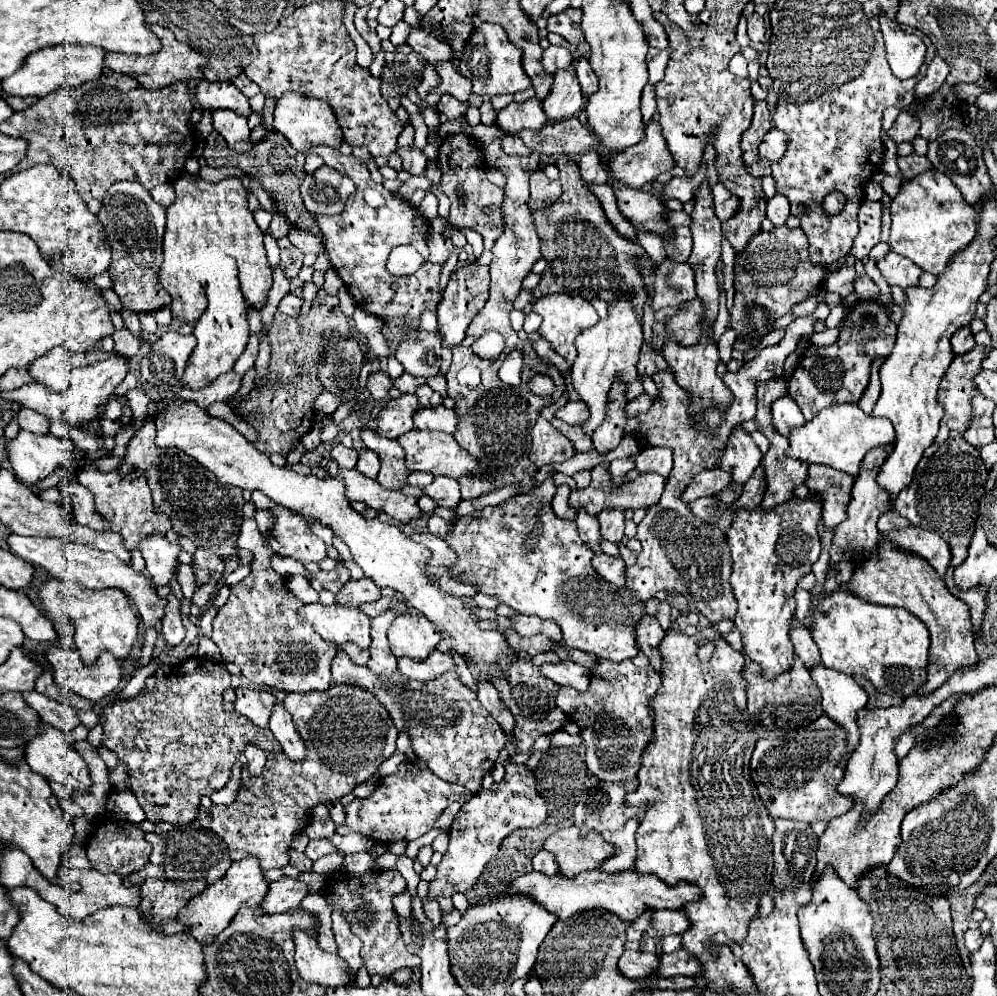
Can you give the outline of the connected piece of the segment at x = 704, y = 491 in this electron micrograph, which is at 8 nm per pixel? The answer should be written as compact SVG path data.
M720 467L716 469L708 469L708 471L702 471L700 475L696 475L688 489L684 491L682 499L686 503L692 503L700 497L714 497L718 495L720 491L724 491L724 487L728 487L732 483L732 477L728 475L728 471L722 471Z

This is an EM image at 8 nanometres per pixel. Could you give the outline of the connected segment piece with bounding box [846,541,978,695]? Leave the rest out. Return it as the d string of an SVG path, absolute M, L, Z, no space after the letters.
M884 541L882 555L870 555L852 575L850 583L846 585L848 591L856 593L860 599L876 603L876 605L892 605L902 607L922 619L930 631L930 663L928 663L928 681L920 687L918 695L926 695L938 689L954 671L976 667L978 655L974 649L974 631L970 623L970 611L964 601L956 599L944 585L942 577L918 559L916 555L904 553L894 549Z

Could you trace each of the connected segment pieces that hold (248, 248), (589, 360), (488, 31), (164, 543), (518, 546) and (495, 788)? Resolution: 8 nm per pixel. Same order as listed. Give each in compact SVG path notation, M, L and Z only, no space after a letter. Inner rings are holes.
M182 173L174 183L176 201L166 209L166 233L164 233L164 267L160 271L160 283L172 297L172 313L176 319L194 325L196 319L208 307L206 289L202 287L206 281L224 281L230 277L238 279L242 297L248 305L264 303L268 291L272 287L272 271L268 269L266 249L262 243L262 233L254 223L252 213L248 211L248 191L238 177L226 177L218 183L208 183L200 175Z
M620 295L616 303L610 303L608 317L598 321L594 327L580 331L580 335L576 337L578 355L572 367L572 383L580 399L586 399L586 405L590 409L590 419L582 423L586 435L592 435L594 429L604 421L608 391L612 383L614 381L630 383L638 379L636 361L640 347L642 347L642 321L632 311L632 299L628 299L628 295Z
M492 23L478 25L470 43L462 51L458 71L472 81L472 93L476 95L488 95L488 97L504 95L504 93L514 95L516 91L524 91L530 87L530 79L522 69L520 49L510 43L508 35L502 31L500 25L492 25Z
M150 535L144 539L144 543L140 543L140 551L152 583L156 587L166 585L174 575L174 567L178 565L176 557L180 553L180 545L170 543L164 535Z
M554 471L544 479L544 483L534 489L528 495L510 497L508 501L484 507L472 517L462 517L454 523L454 531L448 537L450 547L458 555L458 563L452 565L454 575L464 579L466 583L476 585L486 595L496 595L502 603L510 605L522 615L538 615L542 619L554 619L562 633L564 633L564 645L572 649L580 649L586 653L594 653L600 659L608 661L624 661L634 659L638 655L636 647L636 623L646 615L646 605L642 599L636 599L632 591L626 591L626 587L612 587L610 583L604 583L600 575L596 575L590 559L592 549L580 539L576 525L566 519L558 519L550 507L550 501L556 495L556 485L552 481ZM536 519L546 525L546 535L540 535L536 547L532 551L524 551L524 539L532 535L536 529Z
M506 761L504 769L506 773L500 783L492 783L492 787L474 793L474 797L466 801L456 813L450 827L450 847L438 865L436 879L430 883L430 899L466 893L478 881L488 861L498 855L504 837L516 829L540 827L546 821L546 803L536 791L534 771L512 761Z

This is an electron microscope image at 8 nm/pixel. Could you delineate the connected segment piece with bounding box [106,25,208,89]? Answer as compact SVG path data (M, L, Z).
M150 25L150 29L162 41L162 49L158 53L148 55L148 57L124 55L124 53L108 53L106 55L106 67L116 71L116 73L132 75L132 79L136 79L140 83L140 87L144 87L144 89L162 89L162 87L172 85L176 81L190 81L190 79L202 79L204 77L202 69L208 63L208 59L204 59L204 55L194 51L190 45L176 41L172 31L168 31L168 29L160 27L160 25Z

